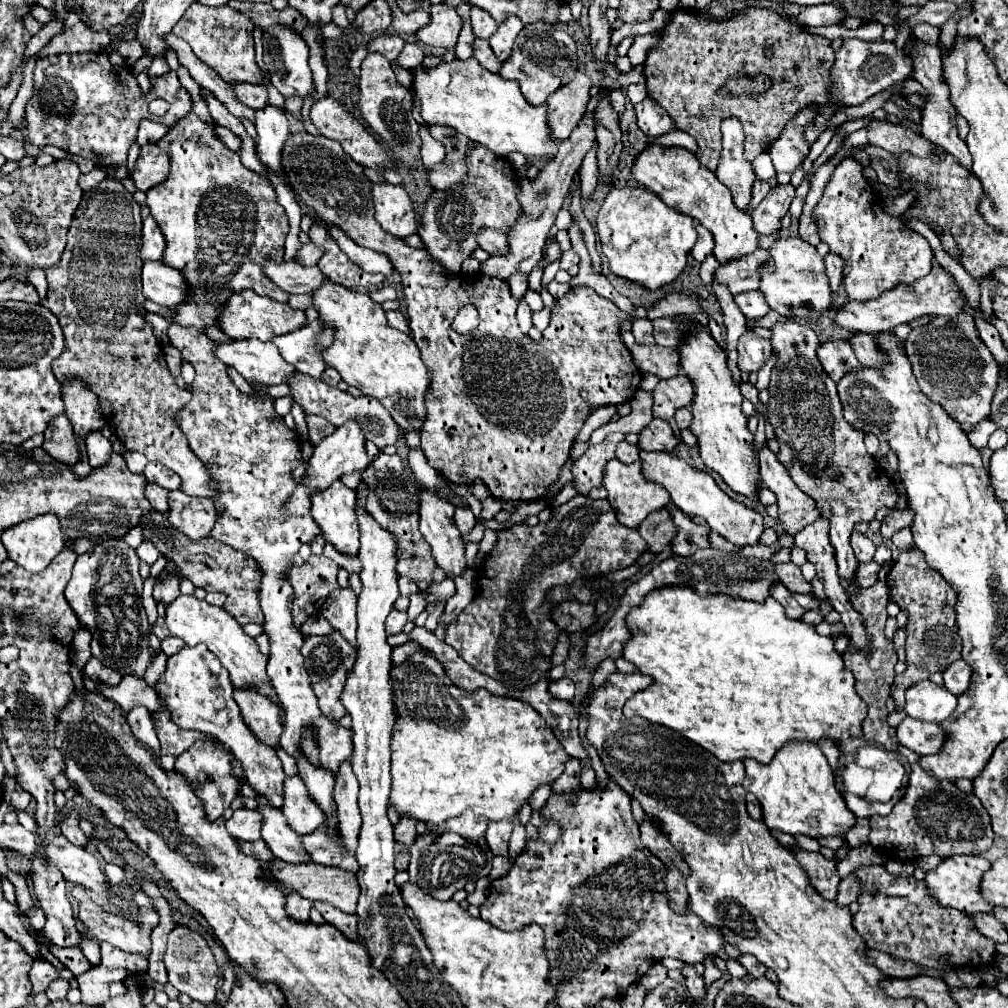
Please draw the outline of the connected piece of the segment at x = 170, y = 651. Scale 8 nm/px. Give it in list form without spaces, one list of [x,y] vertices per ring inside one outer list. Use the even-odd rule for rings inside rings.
[[[167,636],[163,642],[161,642],[161,650],[167,654],[167,656],[173,656],[177,650],[181,650],[185,646],[185,642],[181,642],[181,638],[175,638],[175,636]]]

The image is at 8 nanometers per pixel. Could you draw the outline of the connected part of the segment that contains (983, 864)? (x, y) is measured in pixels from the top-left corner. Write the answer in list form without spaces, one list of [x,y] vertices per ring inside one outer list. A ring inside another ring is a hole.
[[[949,856],[949,858],[943,858],[935,870],[929,870],[925,874],[925,884],[927,884],[929,894],[933,894],[935,900],[941,902],[941,906],[957,908],[965,914],[977,914],[977,912],[991,914],[993,906],[979,896],[981,874],[989,870],[989,866],[991,862],[983,856]]]

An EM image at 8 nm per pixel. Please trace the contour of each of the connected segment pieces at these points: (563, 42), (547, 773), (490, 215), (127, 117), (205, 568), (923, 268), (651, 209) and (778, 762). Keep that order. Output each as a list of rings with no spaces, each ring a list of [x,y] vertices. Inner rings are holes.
[[[543,20],[523,26],[517,36],[511,56],[501,64],[501,76],[513,78],[519,82],[525,100],[531,106],[541,106],[549,94],[559,86],[573,80],[577,72],[577,44],[575,40],[559,26],[551,26]]]
[[[423,648],[399,666],[391,668],[391,684],[397,722],[391,736],[392,789],[389,804],[401,816],[411,816],[427,824],[443,824],[471,808],[477,816],[485,816],[487,820],[513,818],[515,810],[527,802],[529,794],[539,784],[551,784],[565,768],[569,754],[553,736],[547,722],[537,716],[537,710],[521,700],[489,694],[483,688],[471,692],[459,688],[445,674],[443,664]]]
[[[477,144],[473,146],[473,154],[469,154],[469,182],[465,186],[455,186],[453,190],[435,190],[431,194],[431,200],[425,206],[419,236],[429,258],[443,266],[445,274],[453,278],[461,272],[461,262],[477,248],[477,230],[495,228],[509,232],[519,214],[521,206],[515,198],[513,166],[505,158],[499,158],[491,150],[485,150],[485,146]]]
[[[77,52],[77,54],[55,54],[37,60],[35,66],[35,78],[33,78],[33,96],[27,102],[25,108],[25,154],[27,156],[39,156],[45,146],[57,146],[65,152],[89,158],[93,162],[99,162],[99,166],[125,166],[127,164],[127,152],[129,146],[137,138],[139,122],[145,118],[157,120],[165,126],[173,126],[181,114],[187,114],[191,110],[191,96],[181,86],[177,74],[171,70],[159,78],[151,80],[151,92],[141,94],[135,78],[131,76],[127,66],[113,66],[107,62],[103,52]],[[153,98],[163,98],[171,102],[171,108],[165,116],[155,116],[149,112],[149,102]]]
[[[149,510],[141,516],[139,526],[143,528],[143,538],[153,542],[155,548],[177,566],[177,570],[189,578],[195,586],[205,588],[207,592],[225,592],[227,594],[227,612],[243,626],[249,622],[263,624],[263,614],[257,602],[257,586],[261,580],[261,570],[257,570],[257,562],[247,558],[247,554],[229,548],[227,544],[215,540],[213,536],[201,540],[189,540],[183,532],[169,524],[167,512]],[[251,568],[251,576],[245,576],[243,570]]]
[[[853,158],[841,160],[823,192],[823,198],[813,208],[821,242],[829,244],[831,254],[843,260],[843,286],[851,300],[875,300],[897,282],[915,282],[929,274],[933,250],[929,242],[915,230],[901,230],[897,218],[883,212],[871,186],[861,174],[861,164]]]
[[[613,188],[597,216],[597,234],[603,244],[603,254],[609,260],[609,268],[627,280],[639,282],[651,290],[673,282],[687,264],[697,230],[695,218],[681,214],[675,208],[663,204],[663,200],[647,188]]]
[[[793,740],[783,746],[769,764],[761,764],[753,758],[743,760],[747,778],[743,788],[761,802],[763,822],[787,834],[805,836],[839,836],[855,824],[853,812],[847,808],[843,794],[835,786],[835,774],[827,764],[825,754],[817,744],[807,740]]]

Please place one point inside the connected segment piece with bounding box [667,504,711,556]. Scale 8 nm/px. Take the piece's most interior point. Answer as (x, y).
(690, 537)

